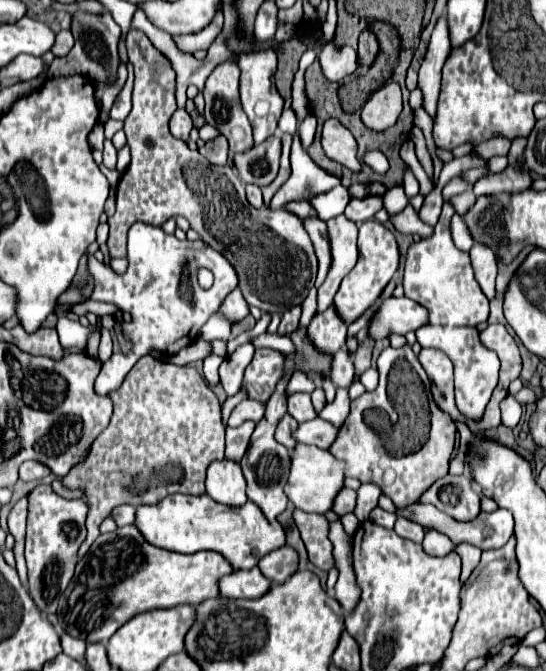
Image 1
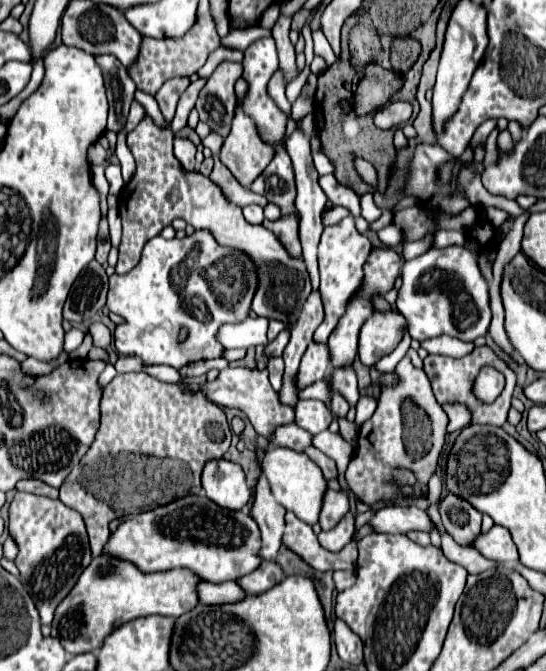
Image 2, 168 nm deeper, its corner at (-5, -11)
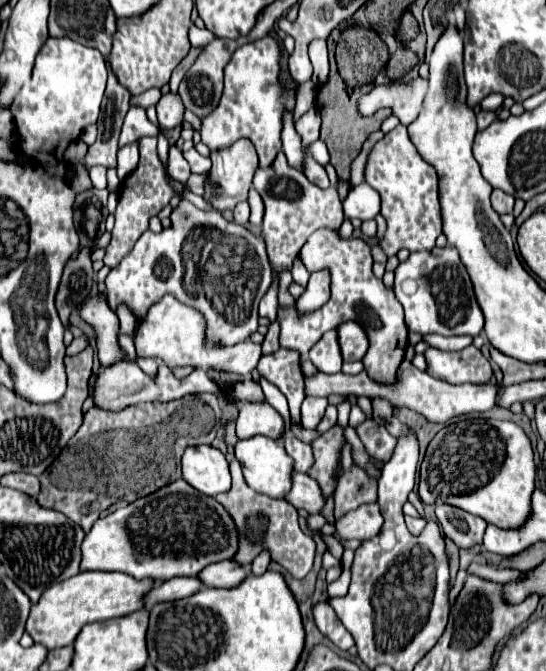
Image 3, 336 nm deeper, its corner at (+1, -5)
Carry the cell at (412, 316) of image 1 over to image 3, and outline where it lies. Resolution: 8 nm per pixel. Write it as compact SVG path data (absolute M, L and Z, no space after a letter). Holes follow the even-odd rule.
M343 322L339 328L339 346L345 362L355 362L363 360L369 348L369 340L365 330L357 322Z

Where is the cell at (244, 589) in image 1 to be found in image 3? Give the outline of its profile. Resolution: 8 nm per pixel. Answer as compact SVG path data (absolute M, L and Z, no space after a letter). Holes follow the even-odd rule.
M171 578L147 594L149 598L145 598L145 608L151 610L151 606L157 602L171 602L171 600L187 598L201 588L203 588L203 582L199 578Z

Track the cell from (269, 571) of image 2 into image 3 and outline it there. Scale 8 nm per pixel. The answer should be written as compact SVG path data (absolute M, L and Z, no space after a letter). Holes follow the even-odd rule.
M227 560L227 562L215 562L215 564L207 566L207 570L203 570L203 574L199 574L199 580L209 588L235 588L247 576L249 576L247 566Z

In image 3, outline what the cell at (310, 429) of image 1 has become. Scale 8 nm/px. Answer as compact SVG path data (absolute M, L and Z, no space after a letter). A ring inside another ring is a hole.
M267 402L247 404L239 408L237 418L237 436L239 438L251 438L251 436L269 436L273 440L283 438L285 434L285 420L283 416L269 406Z

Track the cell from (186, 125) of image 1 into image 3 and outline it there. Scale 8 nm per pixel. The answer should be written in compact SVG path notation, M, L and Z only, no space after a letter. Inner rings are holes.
M171 146L171 148L169 148L167 170L169 170L171 178L173 178L173 180L177 180L177 182L185 182L185 180L191 176L189 162L185 160L185 156L183 156L181 148L177 148L177 146Z

